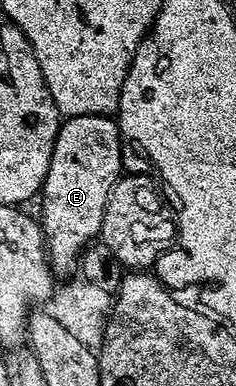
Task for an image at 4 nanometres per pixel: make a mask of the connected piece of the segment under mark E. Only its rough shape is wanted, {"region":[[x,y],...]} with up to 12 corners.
{"region":[[118,121],[60,125],[37,213],[52,275],[74,275],[123,166]]}

